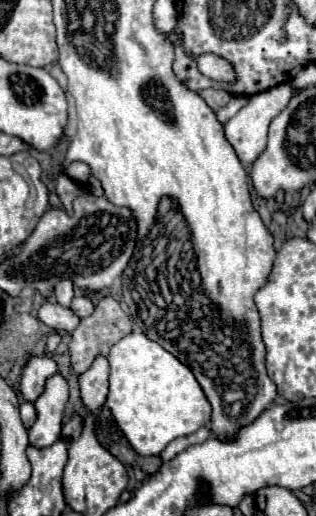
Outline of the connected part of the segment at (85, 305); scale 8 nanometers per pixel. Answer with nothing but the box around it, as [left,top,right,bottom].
[71,296,95,318]

